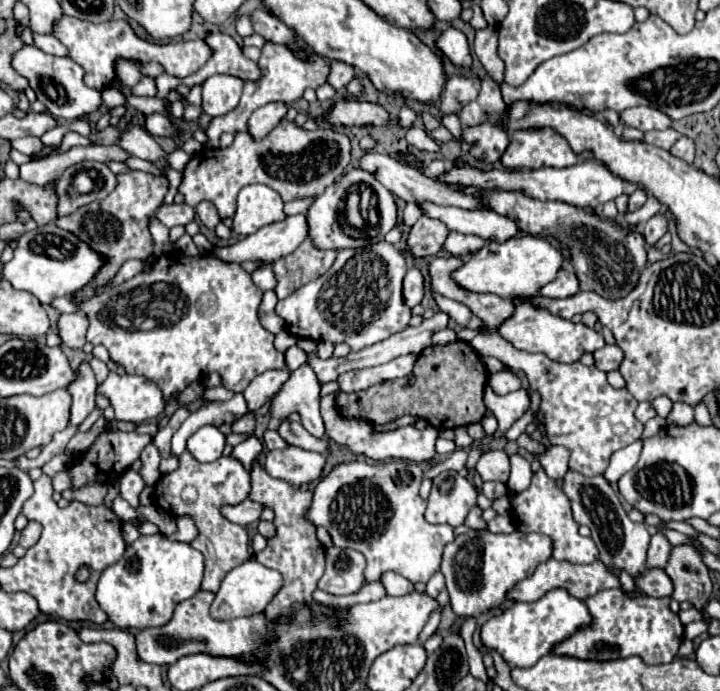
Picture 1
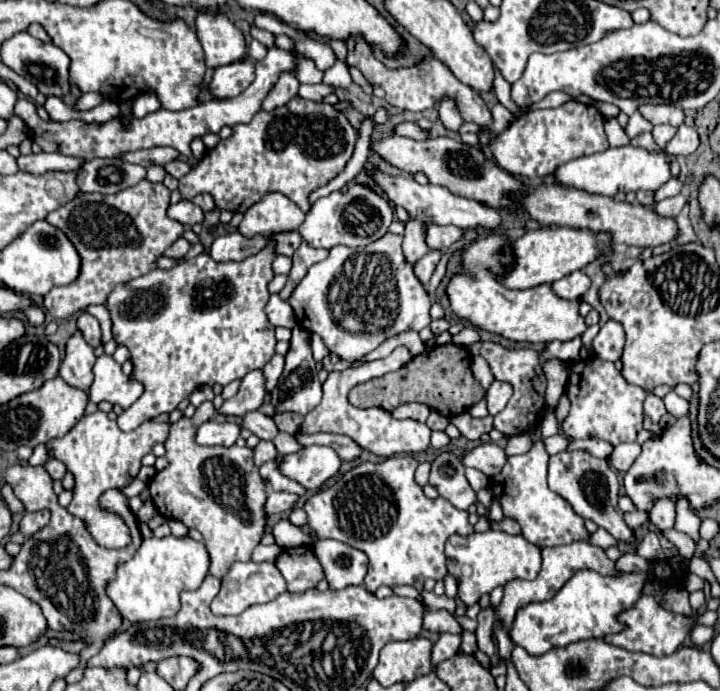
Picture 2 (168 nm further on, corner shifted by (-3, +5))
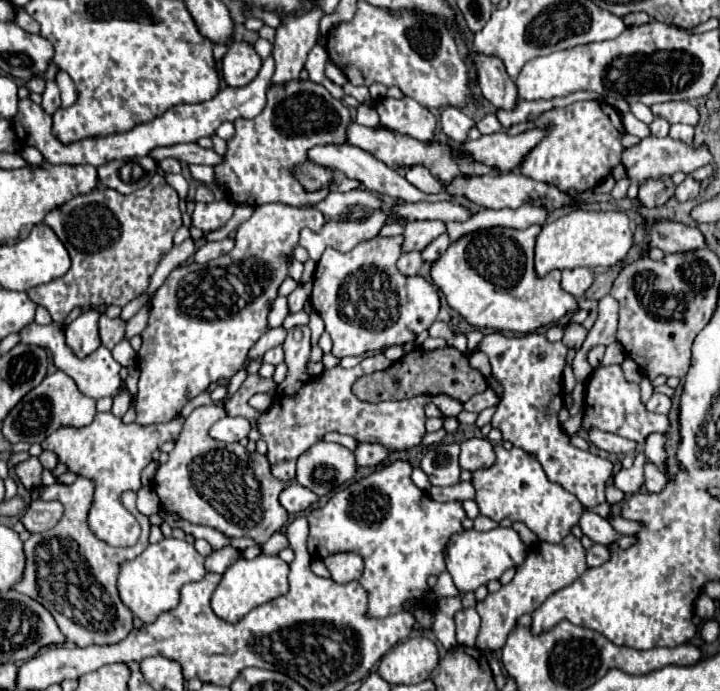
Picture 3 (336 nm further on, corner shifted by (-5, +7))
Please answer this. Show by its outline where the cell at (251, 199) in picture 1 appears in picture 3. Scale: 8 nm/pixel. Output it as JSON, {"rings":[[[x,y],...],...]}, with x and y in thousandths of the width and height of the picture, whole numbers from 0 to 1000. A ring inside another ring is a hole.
{"rings":[[[374,294],[374,297],[360,297],[351,311],[329,331],[329,343],[326,343],[326,357],[313,366],[310,372],[301,372],[285,384],[274,384],[274,381],[257,381],[257,384],[249,384],[243,386],[235,401],[229,404],[229,410],[221,415],[221,421],[215,424],[213,430],[213,447],[210,447],[210,456],[207,456],[207,467],[204,467],[204,476],[199,476],[196,488],[199,488],[199,499],[193,505],[193,572],[190,572],[190,606],[188,612],[190,615],[213,615],[213,612],[232,612],[238,609],[251,592],[254,586],[274,575],[279,566],[285,566],[293,554],[299,554],[301,548],[307,546],[324,546],[340,525],[343,520],[343,511],[346,505],[354,499],[354,493],[371,479],[371,453],[376,447],[376,438],[382,436],[385,430],[385,418],[388,412],[396,407],[396,401],[401,398],[401,375],[407,372],[407,360],[413,357],[415,352],[415,334],[421,329],[429,329],[432,334],[443,334],[451,323],[451,314],[446,305],[440,302],[421,302],[421,300],[410,300],[404,302],[401,297],[390,297],[390,294]]]}

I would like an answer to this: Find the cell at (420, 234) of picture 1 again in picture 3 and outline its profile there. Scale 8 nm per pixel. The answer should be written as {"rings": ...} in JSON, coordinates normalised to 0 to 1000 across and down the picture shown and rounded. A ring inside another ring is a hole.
{"rings":[[[574,363],[574,366],[560,366],[551,378],[551,389],[557,398],[563,401],[571,401],[571,398],[579,398],[582,395],[582,386],[585,386],[588,375],[585,375],[585,366],[582,363]]]}

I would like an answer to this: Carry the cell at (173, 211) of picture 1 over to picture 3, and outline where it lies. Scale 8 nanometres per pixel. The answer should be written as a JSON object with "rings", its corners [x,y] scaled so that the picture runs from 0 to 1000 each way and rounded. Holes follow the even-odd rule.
{"rings":[[[310,285],[307,291],[296,294],[271,294],[268,305],[268,326],[276,329],[282,337],[307,331],[326,305],[326,294],[318,285]]]}

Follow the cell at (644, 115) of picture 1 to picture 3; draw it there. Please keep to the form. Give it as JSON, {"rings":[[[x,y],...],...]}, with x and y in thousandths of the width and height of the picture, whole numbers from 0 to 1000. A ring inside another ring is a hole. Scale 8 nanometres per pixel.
{"rings":[[[929,146],[929,149],[915,149],[904,155],[910,169],[921,169],[929,178],[954,178],[954,181],[968,181],[971,175],[971,161],[957,149],[957,146]]]}

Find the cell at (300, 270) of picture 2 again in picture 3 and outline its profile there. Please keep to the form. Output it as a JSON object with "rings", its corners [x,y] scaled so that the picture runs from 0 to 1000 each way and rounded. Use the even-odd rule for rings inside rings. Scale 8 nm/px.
{"rings":[[[424,410],[421,415],[413,415],[404,427],[401,427],[401,453],[413,453],[421,447],[424,436],[432,427],[432,410]]]}

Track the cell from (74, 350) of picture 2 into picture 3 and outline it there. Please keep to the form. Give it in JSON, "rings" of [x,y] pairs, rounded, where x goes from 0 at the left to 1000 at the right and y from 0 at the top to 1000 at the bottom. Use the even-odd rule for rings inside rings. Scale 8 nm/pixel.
{"rings":[[[121,447],[93,473],[93,479],[90,479],[93,499],[110,517],[121,517],[124,511],[129,511],[140,499],[140,491],[138,491],[138,459],[140,459],[140,450]]]}

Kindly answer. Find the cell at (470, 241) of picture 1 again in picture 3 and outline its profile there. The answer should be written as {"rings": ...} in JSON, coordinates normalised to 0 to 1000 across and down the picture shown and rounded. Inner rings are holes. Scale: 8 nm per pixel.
{"rings":[[[568,320],[560,334],[560,355],[557,366],[565,363],[588,363],[596,349],[618,337],[618,326],[613,320]]]}

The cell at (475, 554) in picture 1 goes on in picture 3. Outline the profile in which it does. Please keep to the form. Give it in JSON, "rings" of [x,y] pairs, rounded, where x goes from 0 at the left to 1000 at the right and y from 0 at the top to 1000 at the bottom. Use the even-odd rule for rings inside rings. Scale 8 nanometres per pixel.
{"rings":[[[688,763],[674,771],[651,766],[651,768],[640,768],[624,780],[621,800],[618,800],[618,818],[629,835],[629,844],[638,852],[638,858],[651,858],[685,838],[693,838],[699,832],[699,826],[704,826],[710,821],[721,821],[729,812],[729,806],[732,806],[732,792],[715,766]]]}

